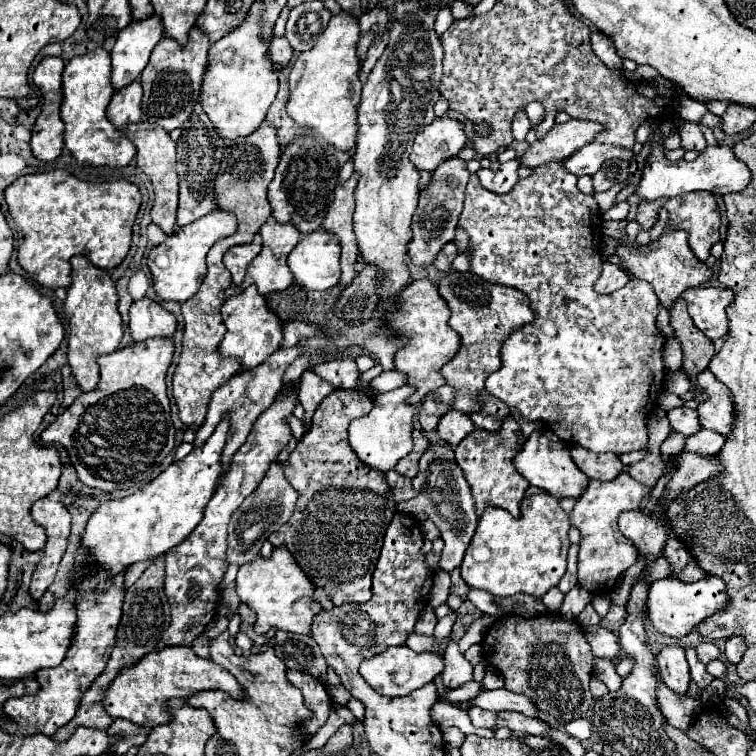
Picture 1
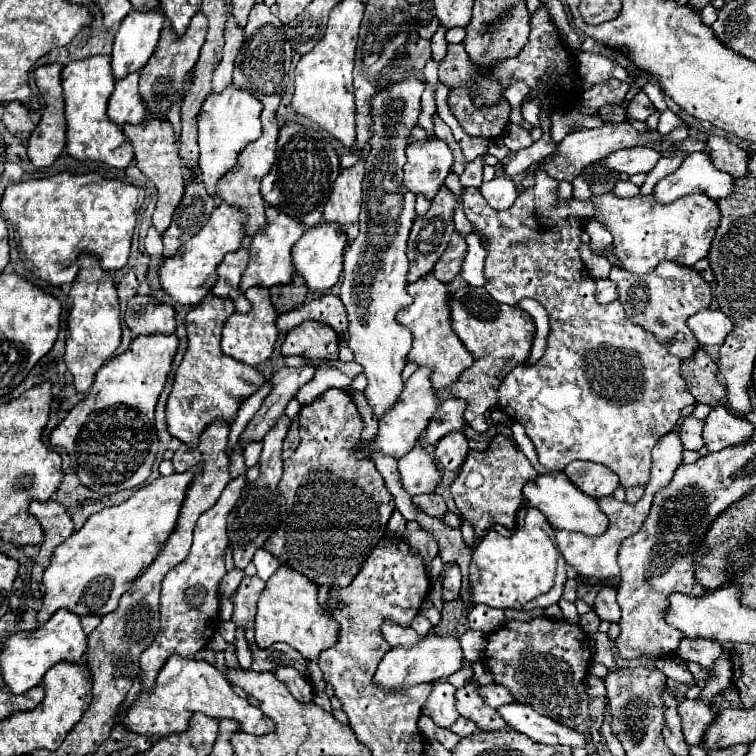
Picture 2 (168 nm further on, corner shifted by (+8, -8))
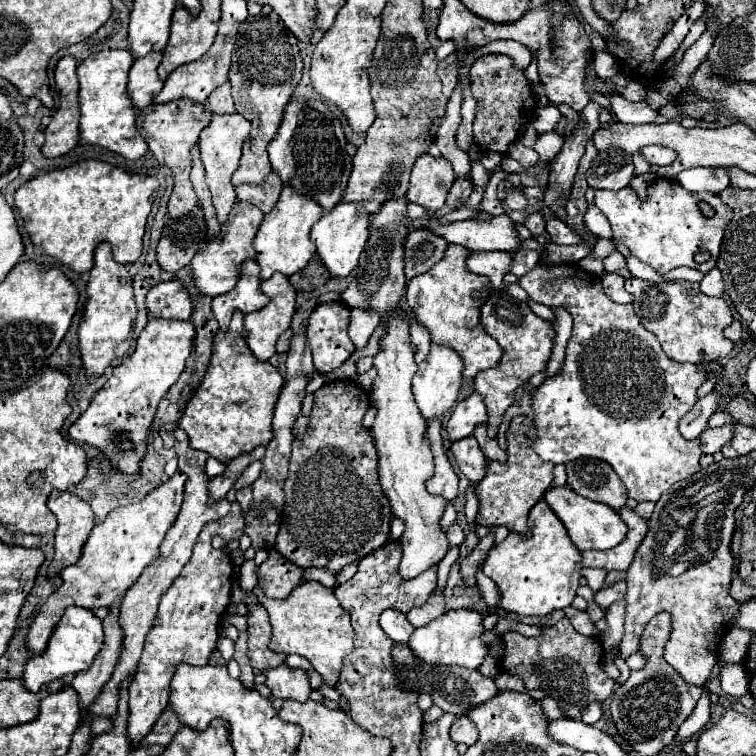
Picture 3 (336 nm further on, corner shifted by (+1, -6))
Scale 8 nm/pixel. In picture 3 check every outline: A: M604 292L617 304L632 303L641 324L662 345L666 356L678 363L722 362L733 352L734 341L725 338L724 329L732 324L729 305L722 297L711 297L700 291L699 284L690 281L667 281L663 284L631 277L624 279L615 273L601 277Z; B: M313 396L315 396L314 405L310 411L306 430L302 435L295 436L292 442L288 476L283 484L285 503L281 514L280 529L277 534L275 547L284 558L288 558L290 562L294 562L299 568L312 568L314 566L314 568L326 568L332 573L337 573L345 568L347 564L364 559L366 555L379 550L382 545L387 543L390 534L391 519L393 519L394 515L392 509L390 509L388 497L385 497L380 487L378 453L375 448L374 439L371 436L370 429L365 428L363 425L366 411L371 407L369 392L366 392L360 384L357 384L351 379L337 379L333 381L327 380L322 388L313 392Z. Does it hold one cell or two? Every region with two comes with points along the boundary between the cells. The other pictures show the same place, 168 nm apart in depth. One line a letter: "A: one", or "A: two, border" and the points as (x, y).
A: two, border (625, 280), (624, 288), (632, 296), (632, 302)
B: one

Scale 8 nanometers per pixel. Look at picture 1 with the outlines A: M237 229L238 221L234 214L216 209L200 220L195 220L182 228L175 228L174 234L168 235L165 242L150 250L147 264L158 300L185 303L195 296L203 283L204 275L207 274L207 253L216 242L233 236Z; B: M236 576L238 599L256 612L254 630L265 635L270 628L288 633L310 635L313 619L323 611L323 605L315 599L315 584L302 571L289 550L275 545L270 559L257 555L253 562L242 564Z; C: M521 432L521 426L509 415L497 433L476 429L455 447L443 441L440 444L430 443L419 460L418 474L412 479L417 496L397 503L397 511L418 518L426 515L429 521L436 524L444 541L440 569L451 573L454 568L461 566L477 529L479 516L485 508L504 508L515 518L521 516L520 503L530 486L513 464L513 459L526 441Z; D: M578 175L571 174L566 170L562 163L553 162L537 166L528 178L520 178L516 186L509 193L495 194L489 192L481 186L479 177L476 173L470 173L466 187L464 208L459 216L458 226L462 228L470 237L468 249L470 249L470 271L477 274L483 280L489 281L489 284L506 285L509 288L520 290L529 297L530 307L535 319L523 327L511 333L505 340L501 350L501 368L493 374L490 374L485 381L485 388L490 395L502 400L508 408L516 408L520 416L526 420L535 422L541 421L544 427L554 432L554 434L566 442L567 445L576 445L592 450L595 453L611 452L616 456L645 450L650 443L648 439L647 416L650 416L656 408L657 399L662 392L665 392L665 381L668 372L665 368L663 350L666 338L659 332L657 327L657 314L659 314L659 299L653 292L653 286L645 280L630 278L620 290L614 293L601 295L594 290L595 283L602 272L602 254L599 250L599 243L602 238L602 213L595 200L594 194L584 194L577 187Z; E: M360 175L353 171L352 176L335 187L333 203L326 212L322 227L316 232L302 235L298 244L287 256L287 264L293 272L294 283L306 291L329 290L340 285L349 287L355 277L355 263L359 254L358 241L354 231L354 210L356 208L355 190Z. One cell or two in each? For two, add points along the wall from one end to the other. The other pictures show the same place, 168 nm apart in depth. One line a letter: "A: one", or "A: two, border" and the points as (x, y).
A: one
B: one
C: two, border (454, 447), (454, 461), (469, 487), (478, 516)
D: one
E: two, border (322, 227), (331, 231), (337, 237), (341, 248), (339, 255), (341, 271), (339, 283)

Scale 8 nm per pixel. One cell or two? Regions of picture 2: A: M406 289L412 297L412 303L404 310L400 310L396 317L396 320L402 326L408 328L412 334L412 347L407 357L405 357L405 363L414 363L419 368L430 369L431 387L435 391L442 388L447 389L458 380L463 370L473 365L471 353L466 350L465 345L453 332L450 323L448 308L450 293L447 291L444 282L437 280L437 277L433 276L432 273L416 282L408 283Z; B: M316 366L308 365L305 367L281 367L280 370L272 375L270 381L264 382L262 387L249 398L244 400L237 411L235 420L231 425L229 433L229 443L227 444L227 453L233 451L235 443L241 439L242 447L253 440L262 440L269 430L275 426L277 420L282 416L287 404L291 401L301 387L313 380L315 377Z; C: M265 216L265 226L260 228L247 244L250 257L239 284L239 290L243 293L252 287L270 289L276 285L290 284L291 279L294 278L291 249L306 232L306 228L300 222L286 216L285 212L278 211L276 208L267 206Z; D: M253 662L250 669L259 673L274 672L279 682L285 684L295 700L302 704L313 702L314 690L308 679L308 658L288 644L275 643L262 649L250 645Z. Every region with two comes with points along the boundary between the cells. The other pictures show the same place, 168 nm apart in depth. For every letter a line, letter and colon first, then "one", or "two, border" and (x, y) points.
A: one
B: two, border (270, 381), (272, 385), (270, 391), (264, 398), (260, 408), (242, 430), (240, 438)
C: one
D: two, border (274, 672), (281, 665), (289, 665), (307, 677)

